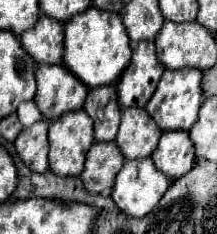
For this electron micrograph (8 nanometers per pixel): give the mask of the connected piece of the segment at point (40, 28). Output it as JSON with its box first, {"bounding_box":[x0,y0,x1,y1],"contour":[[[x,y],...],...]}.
{"bounding_box":[21,16,63,64],"contour":[[[41,16],[31,30],[21,34],[21,44],[37,64],[61,64],[63,24]]]}

